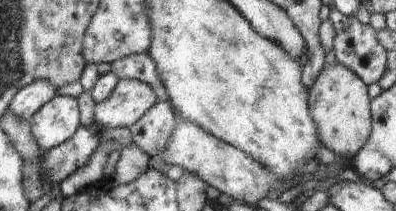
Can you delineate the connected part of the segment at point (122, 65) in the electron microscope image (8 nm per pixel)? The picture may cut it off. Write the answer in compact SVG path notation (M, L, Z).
M137 53L133 56L123 57L111 64L111 72L120 79L132 79L151 85L156 91L157 97L162 101L168 101L167 91L163 87L163 81L157 73L155 61L145 53Z

